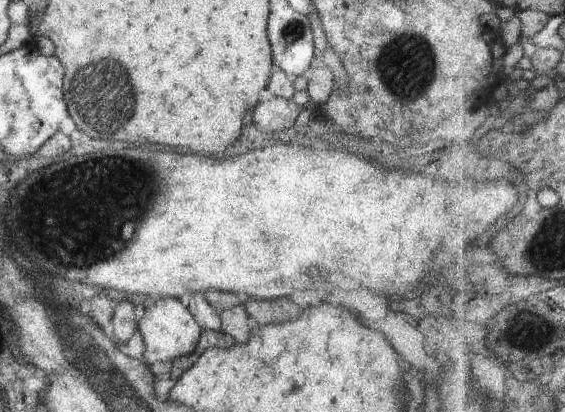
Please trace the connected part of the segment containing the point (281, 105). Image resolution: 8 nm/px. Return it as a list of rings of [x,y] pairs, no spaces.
[[[273,96],[271,99],[259,101],[253,108],[250,112],[251,123],[268,133],[281,132],[292,127],[300,109],[291,98]]]

